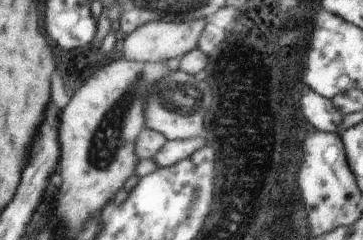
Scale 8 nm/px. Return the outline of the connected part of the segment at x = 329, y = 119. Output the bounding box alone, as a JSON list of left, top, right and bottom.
[302,93,344,133]

